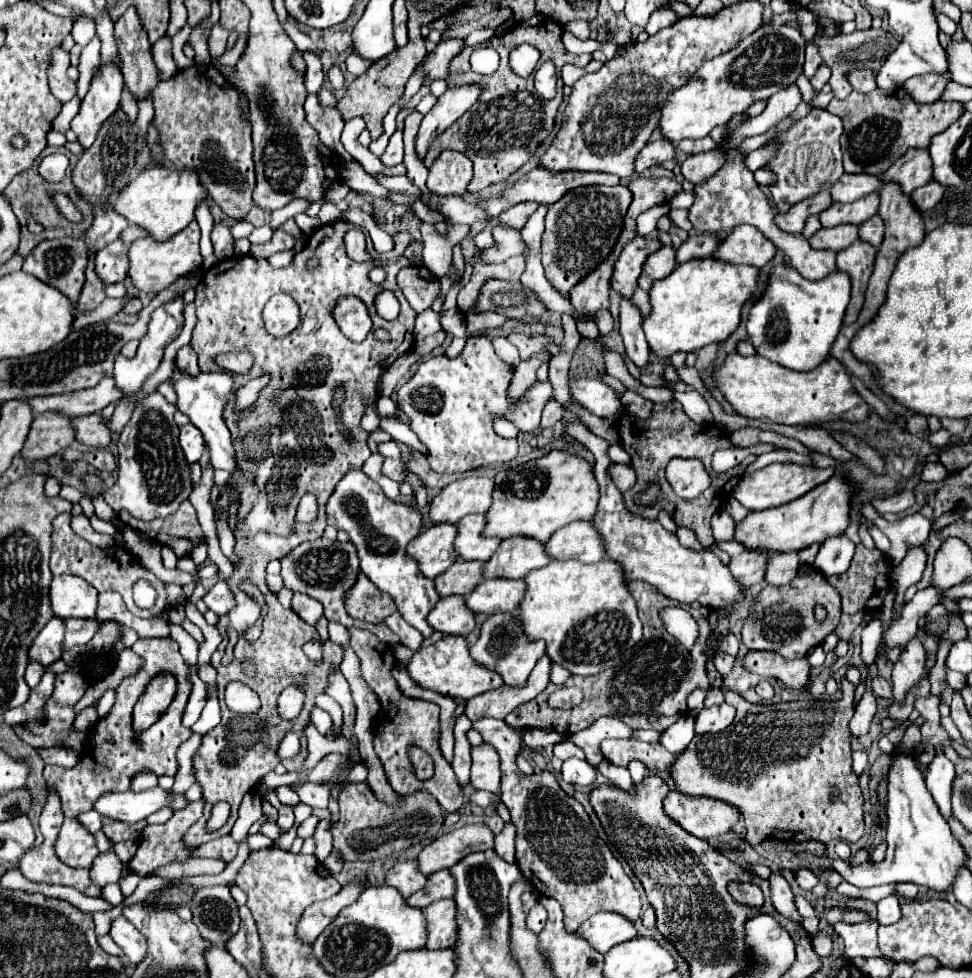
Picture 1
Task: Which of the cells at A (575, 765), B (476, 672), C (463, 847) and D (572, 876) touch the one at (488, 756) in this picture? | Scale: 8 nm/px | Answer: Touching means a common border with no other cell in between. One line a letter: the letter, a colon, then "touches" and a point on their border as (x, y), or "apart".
A: apart
B: apart
C: apart
D: touches (499, 767)

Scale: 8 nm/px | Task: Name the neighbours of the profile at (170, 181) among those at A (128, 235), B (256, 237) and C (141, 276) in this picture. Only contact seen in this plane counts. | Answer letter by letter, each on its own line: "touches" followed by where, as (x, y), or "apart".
A: touches (139, 227)
B: apart
C: touches (169, 237)

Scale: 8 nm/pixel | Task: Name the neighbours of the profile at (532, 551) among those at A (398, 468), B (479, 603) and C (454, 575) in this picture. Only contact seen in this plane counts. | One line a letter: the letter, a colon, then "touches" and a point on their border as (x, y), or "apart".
A: apart
B: touches (503, 578)
C: touches (481, 572)

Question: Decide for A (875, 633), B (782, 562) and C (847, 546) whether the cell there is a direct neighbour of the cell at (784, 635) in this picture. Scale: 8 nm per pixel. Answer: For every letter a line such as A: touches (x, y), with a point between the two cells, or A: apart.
A: apart
B: touches (788, 582)
C: touches (819, 570)

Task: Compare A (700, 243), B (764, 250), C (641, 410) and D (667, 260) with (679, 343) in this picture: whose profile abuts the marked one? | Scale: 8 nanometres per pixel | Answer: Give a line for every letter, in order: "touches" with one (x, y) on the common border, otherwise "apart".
A: touches (693, 259)
B: touches (734, 264)
C: apart
D: touches (662, 278)

